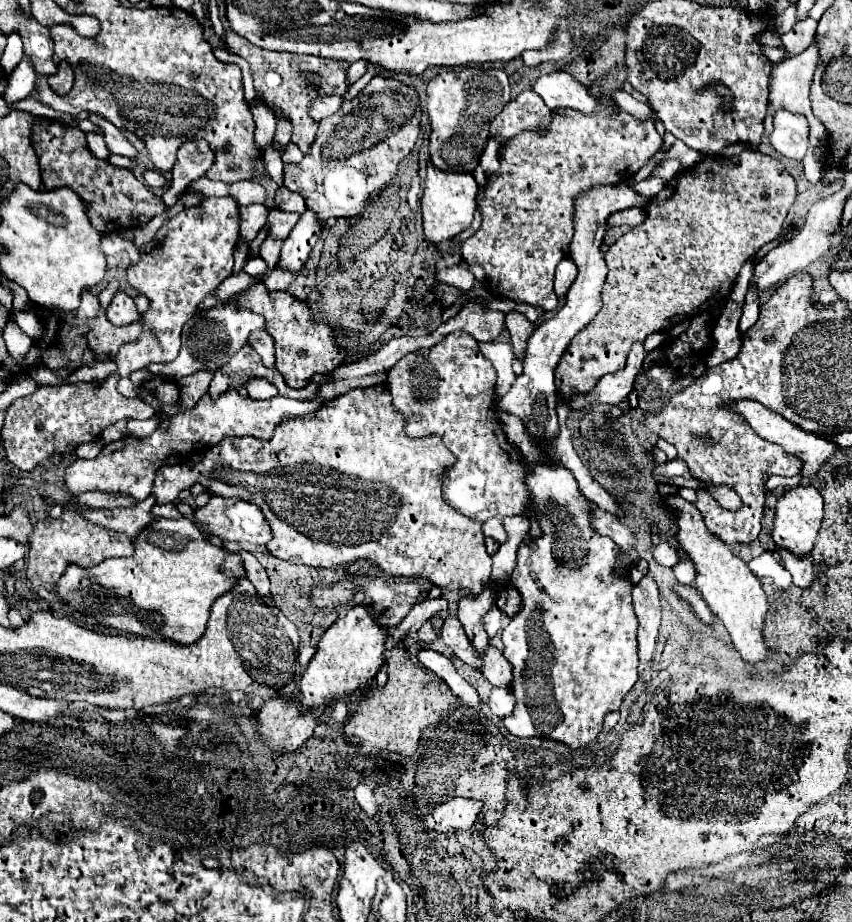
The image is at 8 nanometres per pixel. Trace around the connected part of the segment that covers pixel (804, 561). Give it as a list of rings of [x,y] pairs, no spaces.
[[[780,550],[778,554],[782,558],[782,564],[786,570],[790,570],[794,584],[800,588],[808,588],[814,580],[814,568],[812,568],[812,556],[808,558],[792,558],[792,554],[788,554],[788,550]]]

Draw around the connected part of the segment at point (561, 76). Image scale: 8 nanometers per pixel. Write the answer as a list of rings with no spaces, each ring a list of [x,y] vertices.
[[[548,72],[548,74],[542,74],[534,88],[532,88],[544,102],[550,110],[556,110],[556,108],[574,108],[574,110],[580,110],[584,114],[592,114],[594,108],[596,108],[596,100],[588,94],[586,86],[576,82],[570,74],[566,72]]]

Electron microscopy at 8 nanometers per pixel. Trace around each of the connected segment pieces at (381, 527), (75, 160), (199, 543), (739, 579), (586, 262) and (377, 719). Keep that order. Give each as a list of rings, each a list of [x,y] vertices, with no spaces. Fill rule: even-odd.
[[[372,386],[372,388],[356,388],[350,390],[342,396],[336,396],[334,400],[326,402],[320,410],[316,410],[316,414],[312,414],[310,418],[290,418],[280,422],[280,426],[276,426],[274,436],[270,440],[256,440],[256,438],[224,438],[224,442],[218,442],[216,446],[212,446],[208,450],[208,454],[194,466],[188,468],[186,464],[176,464],[176,466],[162,466],[160,470],[156,470],[156,480],[152,486],[152,496],[156,498],[158,504],[168,504],[168,502],[176,502],[178,492],[190,488],[192,484],[202,484],[204,488],[212,490],[216,496],[236,496],[240,500],[248,500],[252,504],[256,504],[264,518],[268,520],[270,528],[272,528],[272,540],[266,544],[266,548],[270,550],[272,556],[286,560],[290,564],[308,564],[308,566],[320,566],[320,568],[336,568],[336,566],[346,566],[350,562],[356,560],[368,560],[372,564],[376,564],[382,572],[390,574],[390,576],[420,576],[420,578],[428,578],[432,580],[436,586],[446,586],[450,590],[456,588],[464,588],[472,594],[480,594],[480,590],[484,588],[484,584],[491,580],[491,556],[486,552],[484,546],[484,532],[482,532],[482,524],[466,518],[464,514],[460,514],[458,510],[450,508],[444,500],[442,500],[442,472],[444,468],[452,466],[454,458],[448,452],[448,448],[440,442],[438,436],[428,436],[428,438],[408,438],[404,432],[404,420],[400,418],[400,414],[396,414],[392,410],[390,404],[390,390],[388,386]]]
[[[38,118],[32,128],[32,146],[40,160],[42,184],[46,190],[58,186],[72,188],[84,202],[92,226],[102,232],[120,232],[124,228],[140,228],[148,224],[154,216],[166,212],[166,206],[160,196],[150,192],[136,176],[126,170],[112,166],[108,160],[92,158],[92,152],[86,146],[86,134],[78,128],[64,126],[58,120]]]
[[[158,518],[134,538],[132,556],[104,560],[92,568],[68,566],[56,582],[56,596],[62,600],[54,606],[54,616],[66,616],[82,628],[92,618],[98,626],[132,636],[146,638],[146,632],[154,630],[174,642],[192,644],[204,634],[214,600],[242,576],[242,558],[206,542],[194,522]]]
[[[678,494],[658,496],[658,508],[664,510],[668,516],[674,514],[672,522],[676,526],[674,538],[678,542],[678,548],[688,556],[688,560],[696,568],[694,586],[706,600],[708,608],[716,614],[716,618],[726,626],[728,632],[732,632],[732,642],[736,650],[746,662],[766,660],[768,648],[762,640],[762,624],[768,612],[768,602],[760,580],[750,572],[744,560],[740,560],[720,538],[708,532],[698,508],[692,502],[680,498]]]
[[[616,184],[616,186],[592,186],[592,190],[586,190],[580,194],[574,202],[574,238],[570,244],[570,256],[578,266],[578,278],[570,286],[566,294],[566,304],[548,320],[544,320],[534,334],[528,340],[528,346],[524,350],[522,358],[522,374],[516,376],[516,382],[512,384],[510,392],[500,398],[500,408],[522,418],[526,430],[530,436],[542,446],[544,442],[550,442],[552,438],[558,436],[560,426],[558,426],[558,416],[556,416],[556,386],[554,386],[554,370],[568,348],[570,340],[592,322],[592,318],[598,314],[602,300],[600,292],[606,282],[608,266],[604,262],[604,254],[600,250],[602,238],[604,238],[604,228],[606,228],[606,218],[624,208],[644,208],[648,204],[648,198],[638,196],[630,186],[626,184]]]
[[[394,648],[388,654],[388,682],[384,688],[374,688],[364,702],[350,716],[344,726],[346,738],[352,736],[362,742],[362,754],[376,754],[380,748],[396,748],[402,757],[410,757],[418,746],[420,734],[424,728],[435,726],[448,716],[448,710],[454,706],[455,696],[436,674],[420,668],[414,660],[414,654],[402,648]]]

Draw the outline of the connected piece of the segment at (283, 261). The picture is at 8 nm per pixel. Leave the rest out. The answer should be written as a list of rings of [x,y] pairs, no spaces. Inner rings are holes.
[[[306,210],[300,216],[294,230],[290,232],[288,240],[282,244],[282,254],[280,254],[278,266],[298,272],[304,266],[304,262],[308,260],[308,254],[314,248],[318,236],[320,236],[320,230],[322,230],[322,226],[316,222],[314,212]]]

